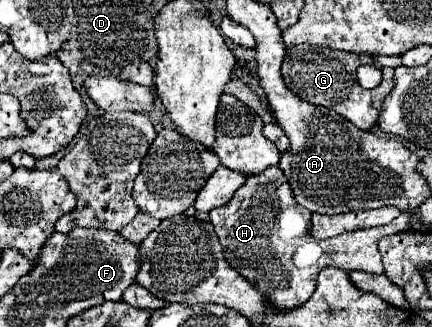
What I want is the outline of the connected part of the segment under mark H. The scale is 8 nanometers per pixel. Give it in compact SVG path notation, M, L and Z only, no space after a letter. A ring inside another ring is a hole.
M268 167L260 175L250 175L246 183L234 193L228 205L210 211L210 221L224 247L224 259L246 281L266 295L266 301L276 311L290 311L308 301L316 289L316 275L320 269L332 265L344 271L368 271L384 273L378 253L378 239L390 233L410 229L412 211L402 211L392 223L356 229L332 239L316 239L310 233L312 213L300 207L286 181L286 175L278 167Z

